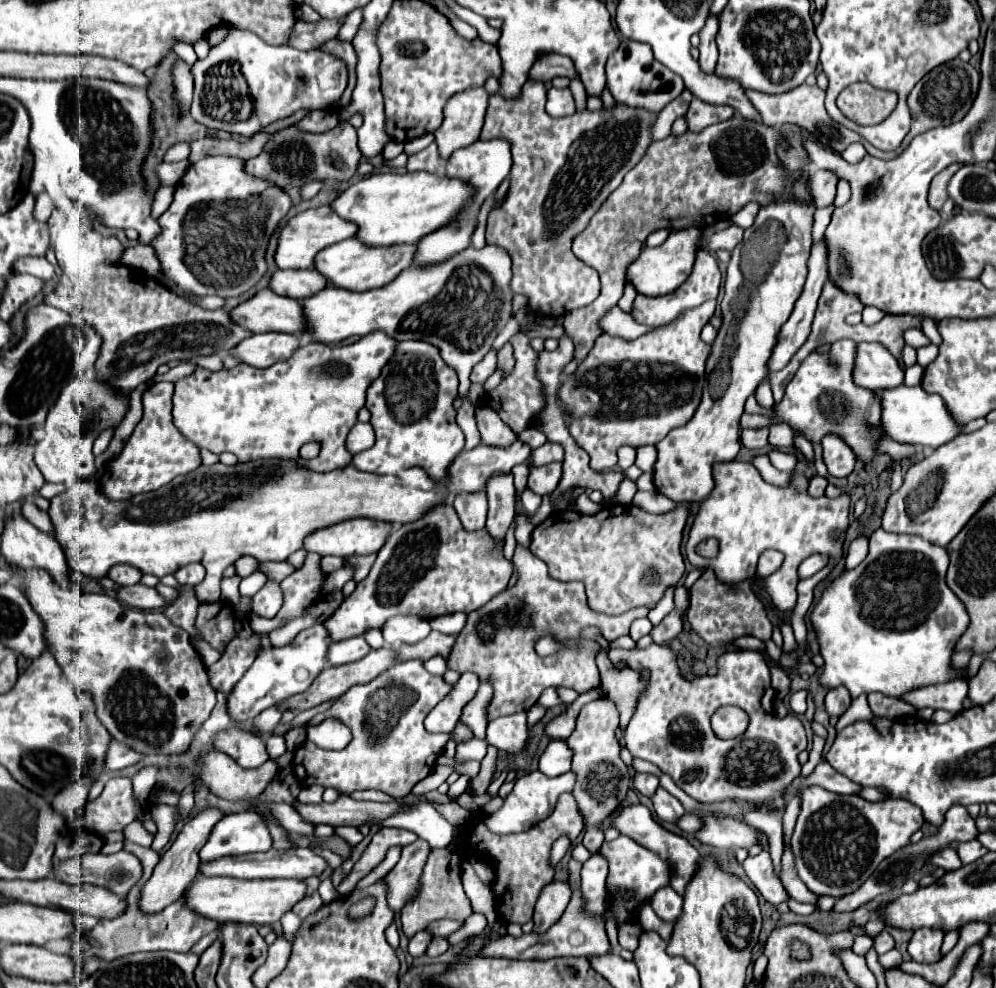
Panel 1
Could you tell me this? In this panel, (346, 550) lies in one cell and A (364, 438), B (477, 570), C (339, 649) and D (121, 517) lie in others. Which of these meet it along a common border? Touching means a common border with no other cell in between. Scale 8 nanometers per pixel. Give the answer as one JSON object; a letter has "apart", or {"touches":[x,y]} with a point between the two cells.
{"A":"apart","B":{"touches":[386,540]},"C":"apart","D":{"touches":[347,520]}}

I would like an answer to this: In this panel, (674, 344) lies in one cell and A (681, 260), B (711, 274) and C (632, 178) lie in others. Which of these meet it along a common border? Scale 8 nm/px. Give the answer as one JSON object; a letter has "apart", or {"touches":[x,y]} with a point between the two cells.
{"A":"apart","B":{"touches":[686,310]},"C":{"touches":[592,346]}}

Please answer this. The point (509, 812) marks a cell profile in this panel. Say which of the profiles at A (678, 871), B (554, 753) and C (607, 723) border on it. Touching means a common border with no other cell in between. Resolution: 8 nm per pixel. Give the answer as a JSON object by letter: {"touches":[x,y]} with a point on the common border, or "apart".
{"A":"apart","B":{"touches":[552,776]},"C":{"touches":[575,779]}}

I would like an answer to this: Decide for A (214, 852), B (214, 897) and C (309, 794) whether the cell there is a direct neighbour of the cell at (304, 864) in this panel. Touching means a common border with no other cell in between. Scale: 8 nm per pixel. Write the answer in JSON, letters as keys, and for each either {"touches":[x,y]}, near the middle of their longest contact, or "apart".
{"A":{"touches":[236,855]},"B":{"touches":[251,878]},"C":"apart"}

